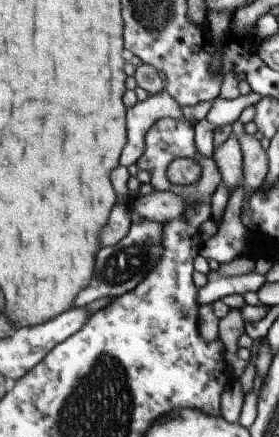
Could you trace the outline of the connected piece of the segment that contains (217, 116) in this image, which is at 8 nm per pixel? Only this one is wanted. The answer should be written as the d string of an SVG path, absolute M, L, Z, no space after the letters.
M253 91L243 96L239 95L231 100L217 96L211 100L211 107L204 117L215 127L228 123L231 124L237 121L241 110L251 105L254 106L260 99L260 94Z

